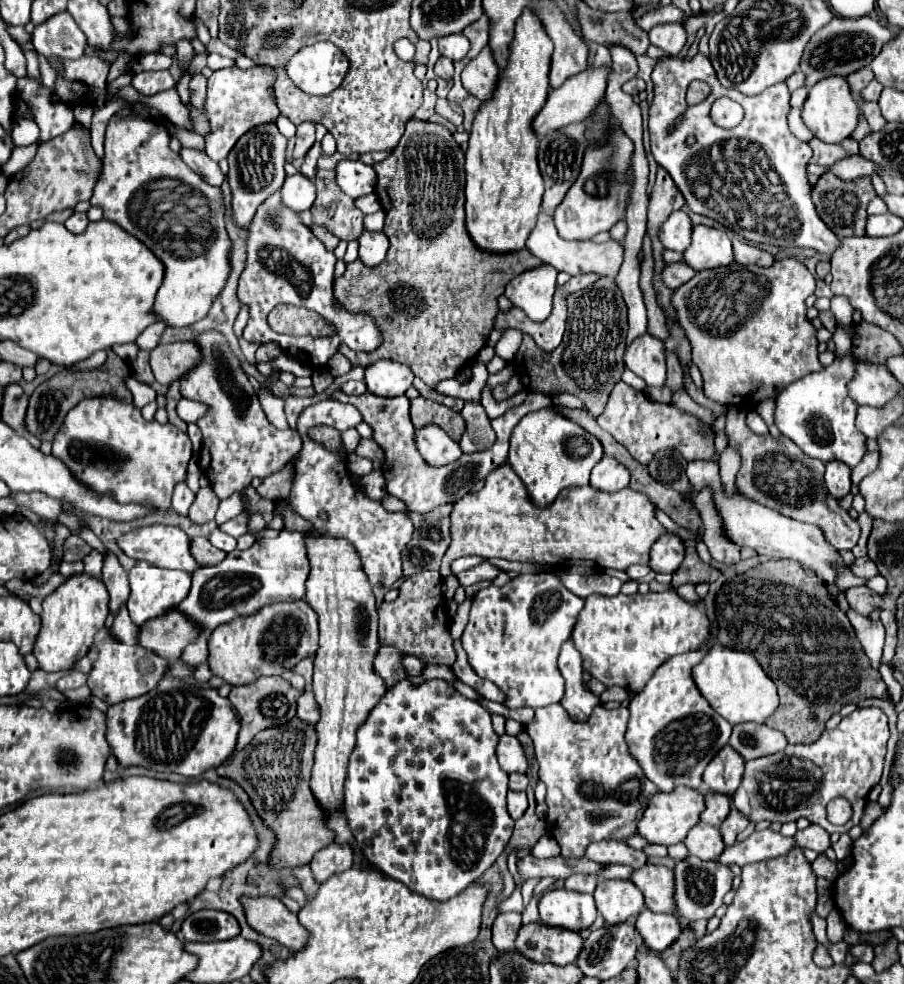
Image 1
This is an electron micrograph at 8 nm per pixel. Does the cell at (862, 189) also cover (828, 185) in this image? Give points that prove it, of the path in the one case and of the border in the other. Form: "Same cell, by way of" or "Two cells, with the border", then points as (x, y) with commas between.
Same cell, by way of (845, 187)

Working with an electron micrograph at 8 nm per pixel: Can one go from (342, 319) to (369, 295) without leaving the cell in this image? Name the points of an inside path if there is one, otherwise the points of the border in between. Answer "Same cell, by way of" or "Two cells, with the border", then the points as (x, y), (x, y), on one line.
Two cells, with the border (342, 306), (350, 314), (367, 314), (376, 323), (380, 336), (383, 338), (380, 346), (371, 352), (352, 350)

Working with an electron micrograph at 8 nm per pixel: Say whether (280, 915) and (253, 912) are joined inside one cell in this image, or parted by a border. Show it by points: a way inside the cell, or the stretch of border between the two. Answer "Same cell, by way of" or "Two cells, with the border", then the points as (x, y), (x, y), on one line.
Same cell, by way of (266, 917)

